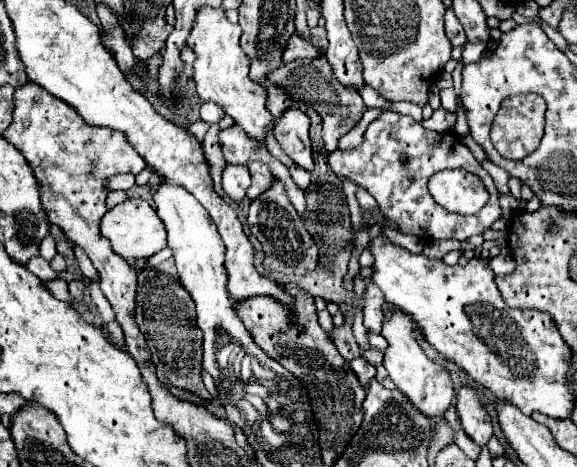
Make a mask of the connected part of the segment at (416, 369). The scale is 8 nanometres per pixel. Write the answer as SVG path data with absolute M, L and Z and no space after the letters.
M396 312L390 320L384 320L382 336L388 340L388 350L384 354L384 368L388 370L388 376L396 384L404 396L408 396L410 404L424 416L428 418L444 418L446 410L454 402L454 384L450 378L450 372L438 364L434 364L424 350L420 348L416 336L414 336L414 326L416 322L406 314L406 312Z

